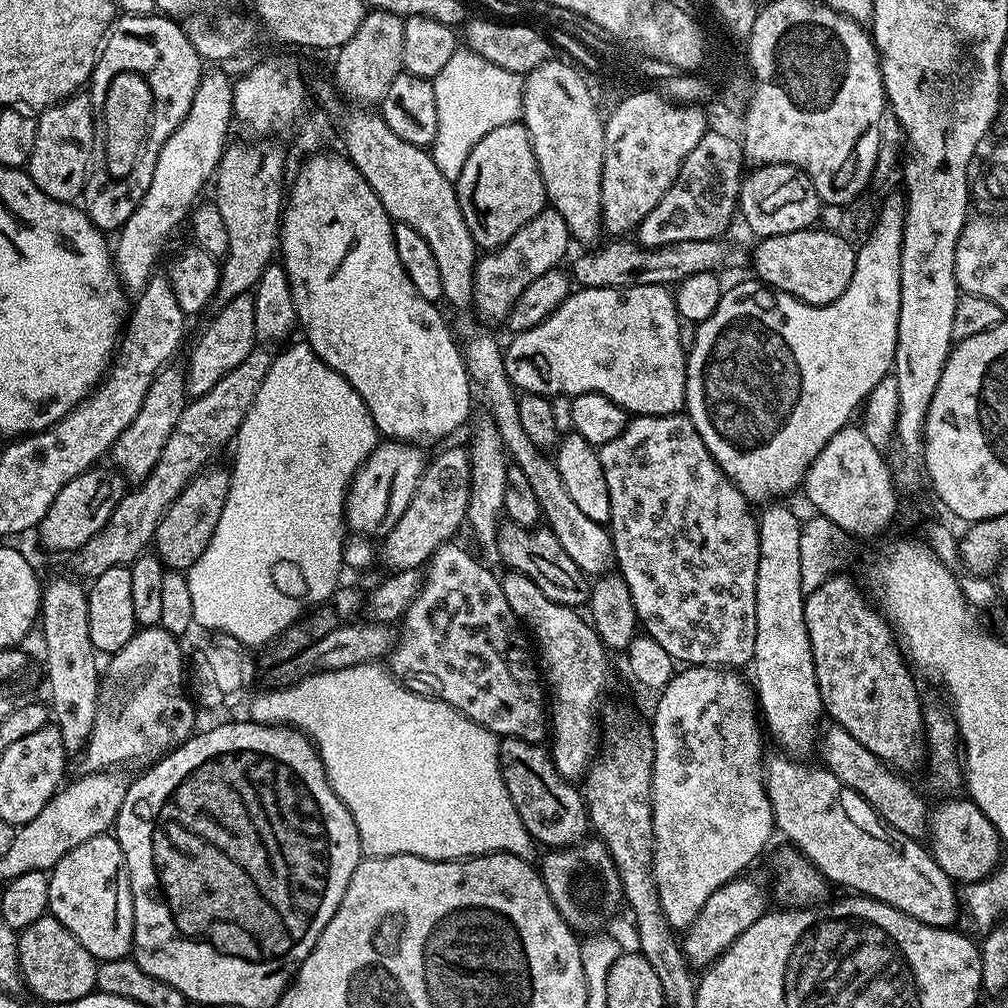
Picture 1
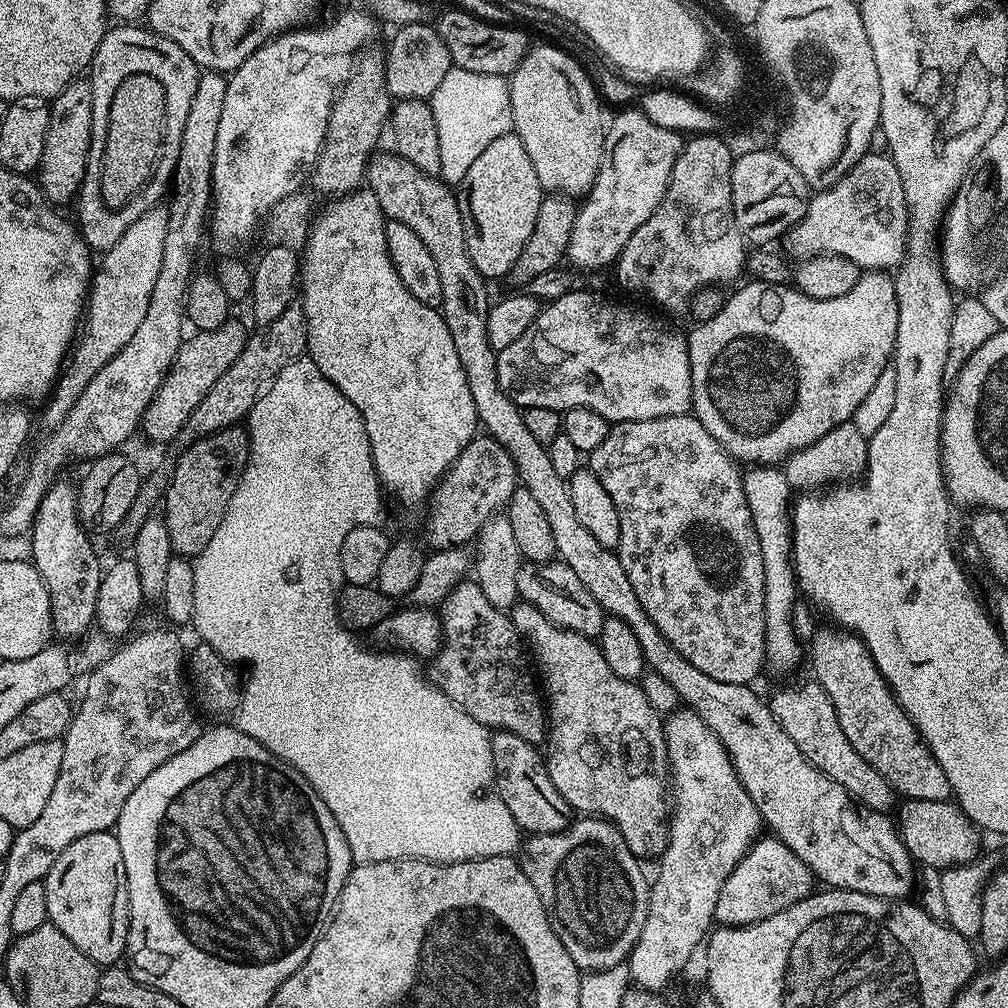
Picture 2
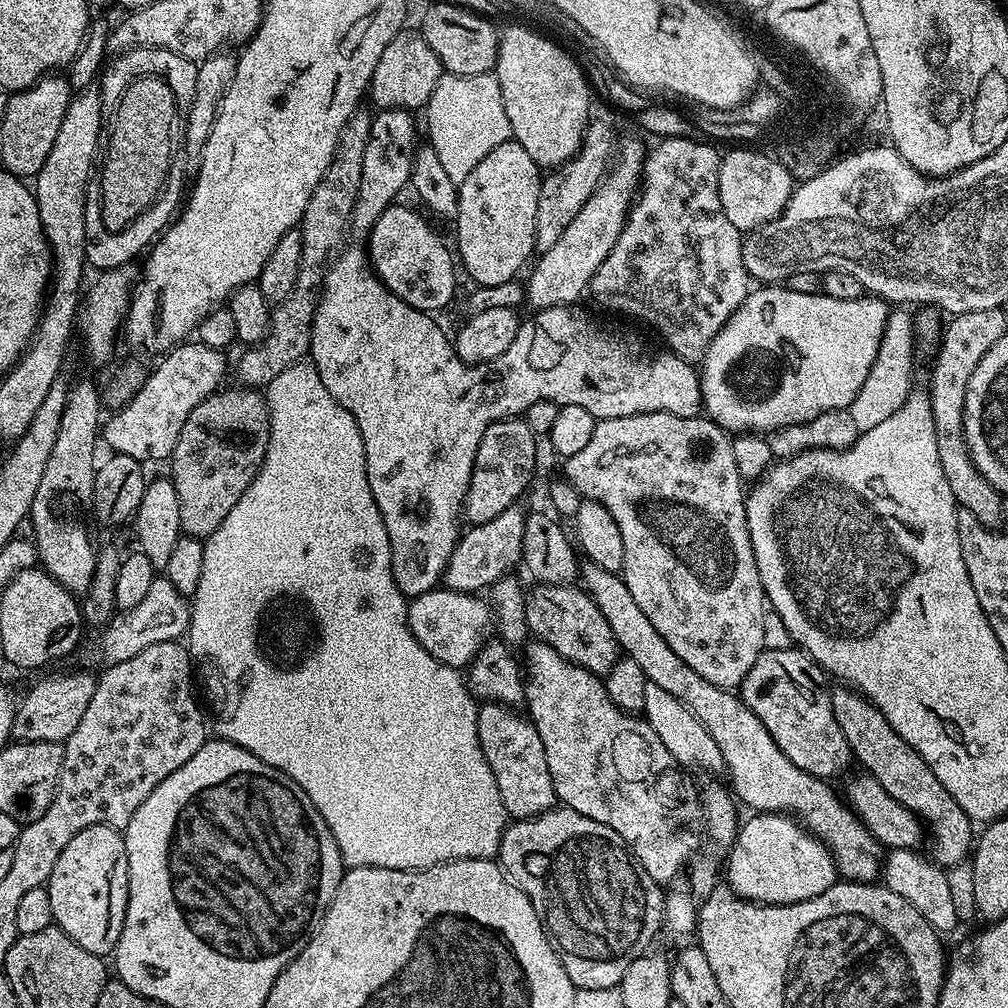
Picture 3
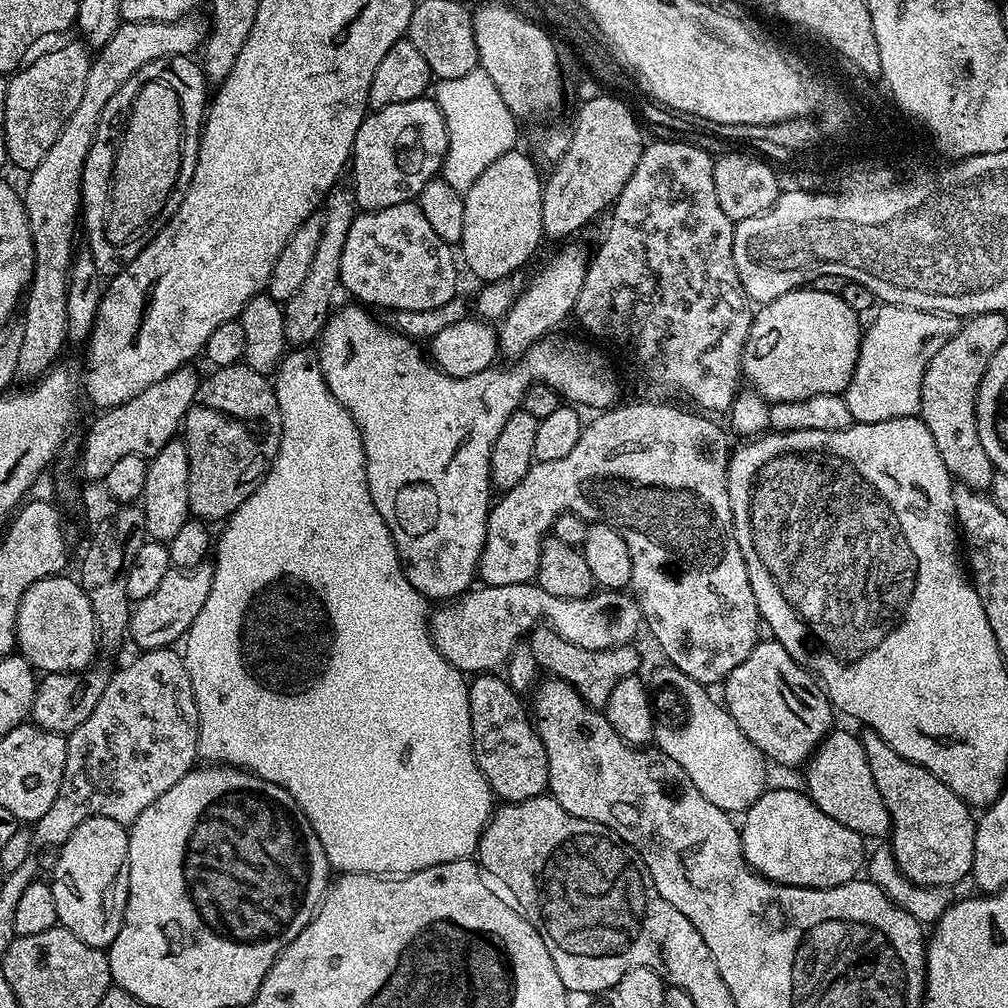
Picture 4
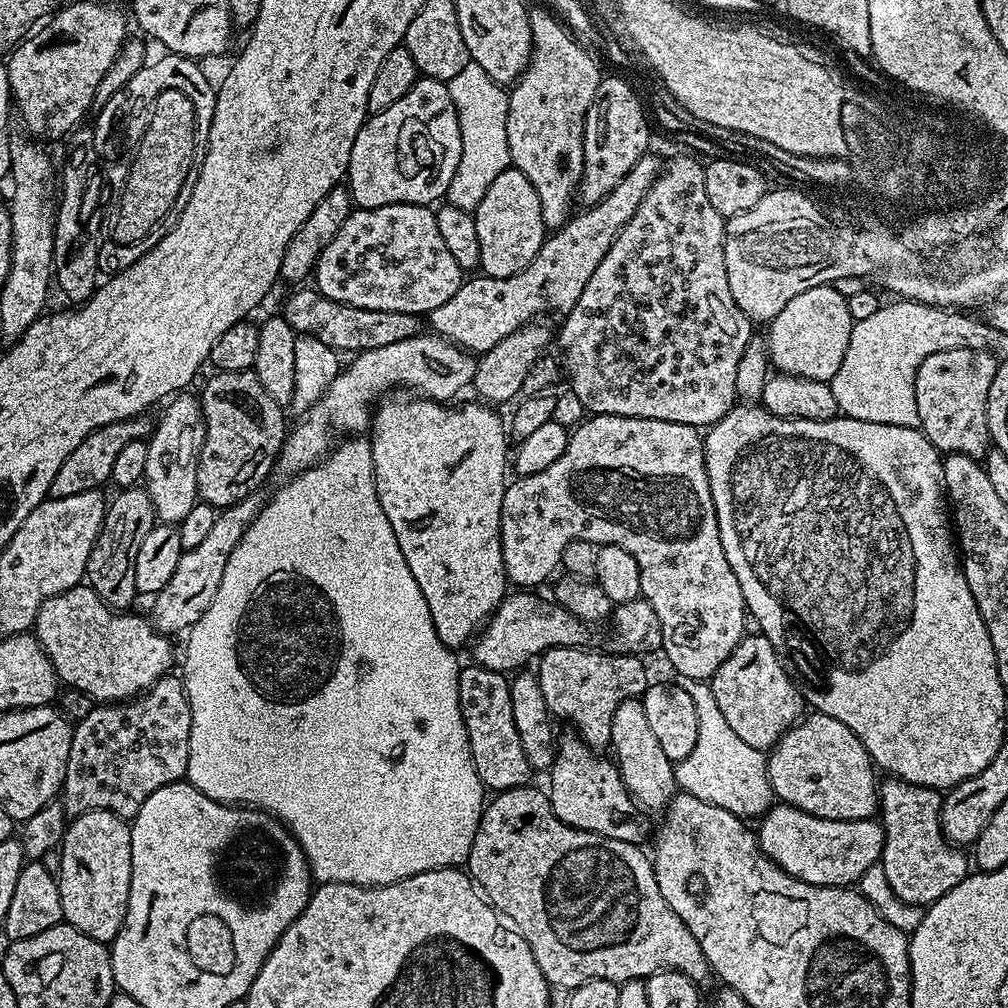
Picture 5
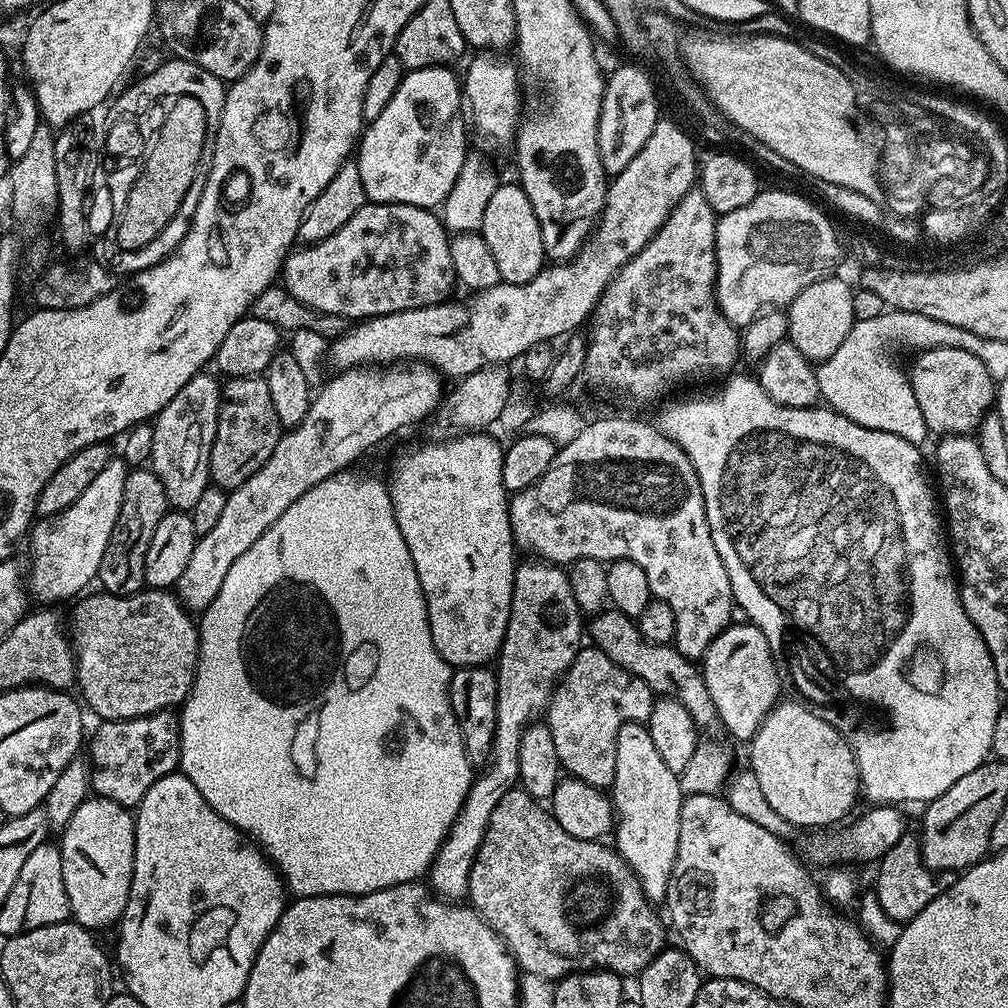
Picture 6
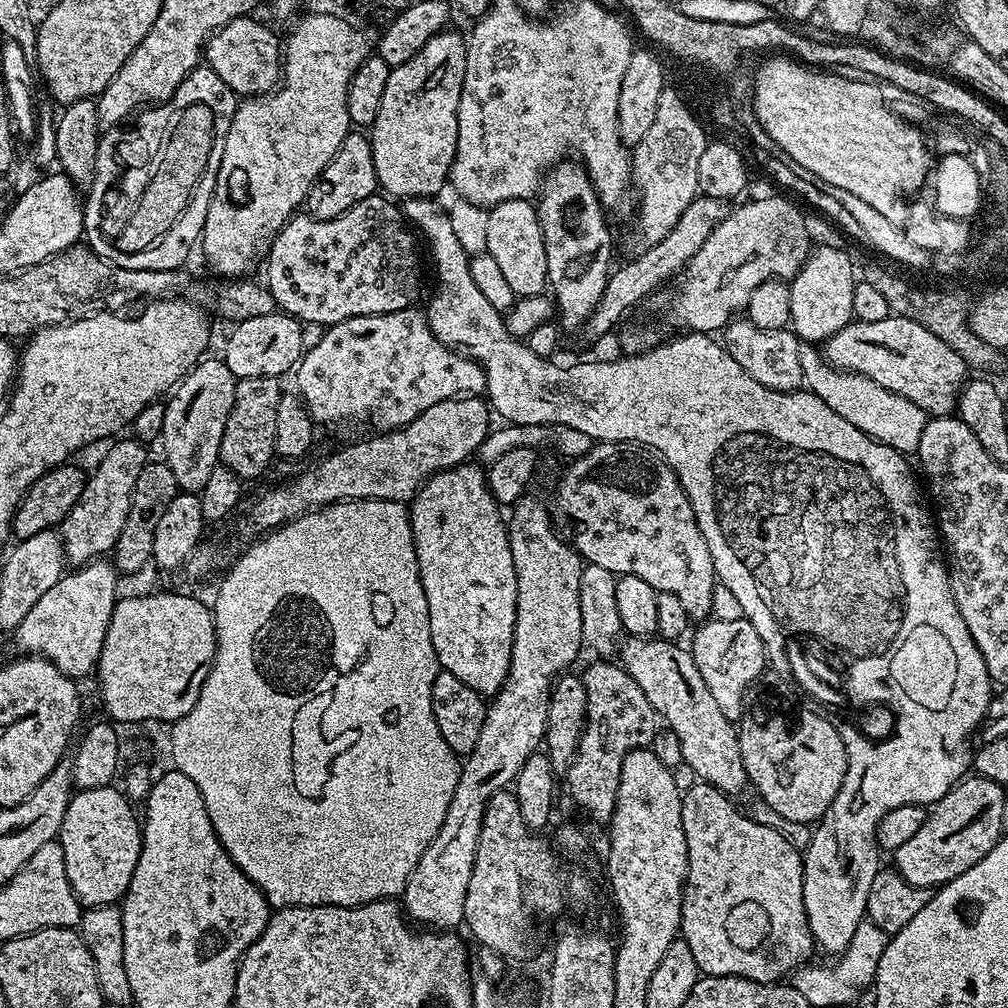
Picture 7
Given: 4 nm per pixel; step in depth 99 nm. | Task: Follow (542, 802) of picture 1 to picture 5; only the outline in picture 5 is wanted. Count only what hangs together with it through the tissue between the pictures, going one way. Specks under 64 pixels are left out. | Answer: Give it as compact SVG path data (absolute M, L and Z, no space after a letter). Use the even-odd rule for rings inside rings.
M479 666L461 667L458 678L458 702L462 710L462 718L468 735L470 754L474 758L474 766L485 789L493 793L505 792L511 788L523 788L529 783L528 775L533 775L533 768L526 762L526 750L522 750L522 742L518 739L518 730L514 726L514 710L510 706L509 677L503 672L486 670Z

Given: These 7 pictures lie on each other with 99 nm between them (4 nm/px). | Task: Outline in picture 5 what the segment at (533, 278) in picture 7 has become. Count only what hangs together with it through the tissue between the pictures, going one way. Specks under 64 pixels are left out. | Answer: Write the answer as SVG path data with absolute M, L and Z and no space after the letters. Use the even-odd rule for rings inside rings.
M509 166L494 178L486 198L478 202L474 213L478 226L478 250L480 251L479 271L486 276L510 278L518 274L538 254L546 239L546 229L542 218L542 206L530 178L522 170Z

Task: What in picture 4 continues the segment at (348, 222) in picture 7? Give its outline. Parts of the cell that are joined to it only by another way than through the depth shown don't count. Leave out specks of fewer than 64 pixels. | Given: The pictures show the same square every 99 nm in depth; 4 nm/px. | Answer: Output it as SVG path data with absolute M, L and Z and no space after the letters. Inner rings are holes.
M419 203L395 204L377 212L361 211L354 218L346 246L342 246L340 282L343 291L348 291L353 301L364 306L377 304L383 310L434 310L434 306L443 306L458 294L456 264L458 268L458 256L453 245L442 242L442 238L434 234Z

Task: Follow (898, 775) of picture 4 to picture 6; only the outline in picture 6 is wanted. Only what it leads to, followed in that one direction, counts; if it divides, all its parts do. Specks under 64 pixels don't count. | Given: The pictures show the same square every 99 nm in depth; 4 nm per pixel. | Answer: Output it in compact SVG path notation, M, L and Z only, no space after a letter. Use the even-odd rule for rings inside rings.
M905 834L900 841L878 862L874 891L881 903L882 910L889 918L899 922L913 920L923 908L951 885L954 876L951 872L935 873L924 864L920 853L920 841L915 835Z

